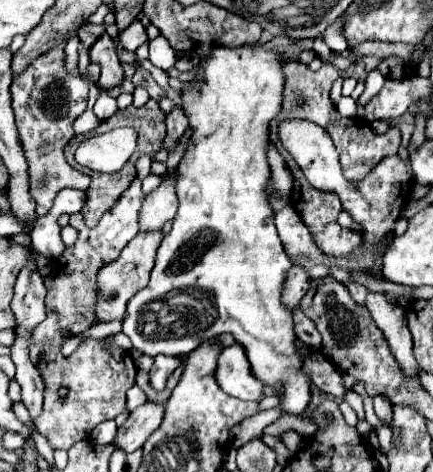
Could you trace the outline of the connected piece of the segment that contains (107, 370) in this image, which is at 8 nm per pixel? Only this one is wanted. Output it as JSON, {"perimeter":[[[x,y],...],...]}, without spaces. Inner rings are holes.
{"perimeter":[[[142,155],[136,161],[136,179],[122,193],[112,211],[104,213],[100,223],[90,229],[86,227],[80,213],[70,215],[70,225],[78,229],[78,239],[74,245],[66,247],[62,255],[54,261],[52,273],[44,279],[46,285],[46,319],[32,329],[30,337],[30,361],[40,369],[40,377],[44,381],[44,411],[36,421],[36,429],[40,435],[48,439],[54,451],[68,451],[74,443],[90,437],[90,431],[108,419],[114,419],[118,413],[126,411],[126,391],[134,385],[136,365],[130,363],[128,351],[122,347],[106,347],[104,341],[82,341],[74,355],[68,359],[62,357],[60,349],[66,337],[84,333],[92,325],[96,325],[96,317],[92,313],[96,305],[96,273],[104,265],[116,261],[120,251],[128,245],[132,237],[138,233],[138,213],[144,201],[142,179],[150,173],[152,159]],[[66,387],[68,395],[60,397],[58,389]]]}

